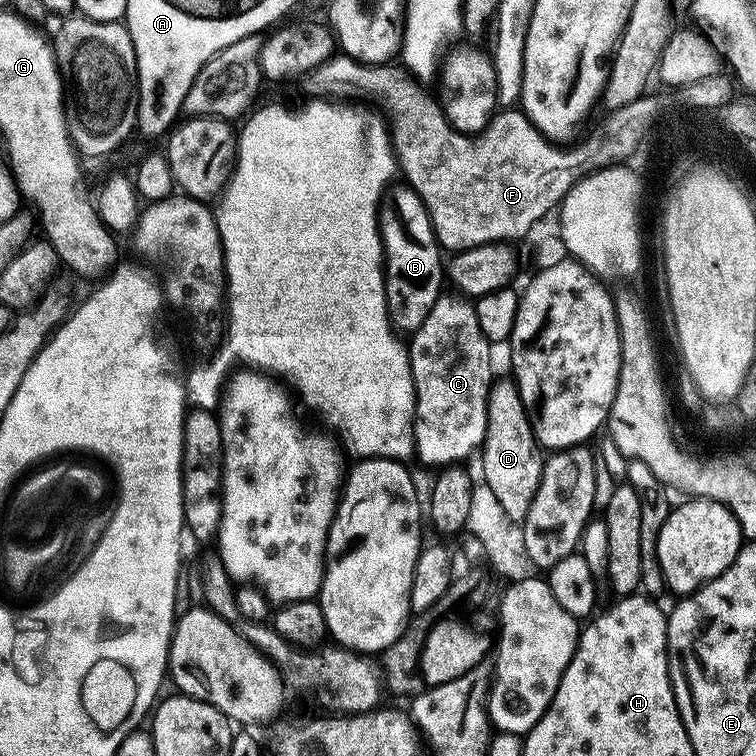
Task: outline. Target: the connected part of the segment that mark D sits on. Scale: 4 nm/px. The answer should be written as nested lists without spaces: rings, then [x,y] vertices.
[[[497,379],[492,385],[492,393],[488,395],[483,452],[482,477],[489,484],[509,519],[522,522],[534,502],[534,496],[538,494],[545,457],[540,445],[536,443],[536,436],[532,432],[532,424],[528,421],[528,412],[524,409],[520,392],[511,379]]]

